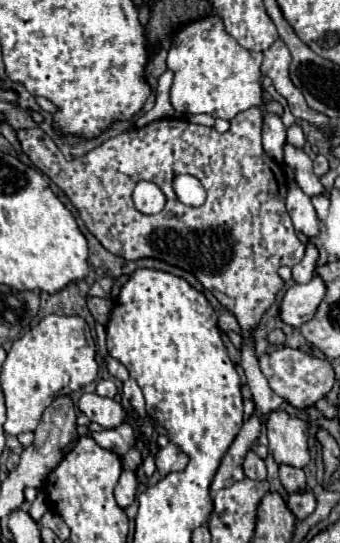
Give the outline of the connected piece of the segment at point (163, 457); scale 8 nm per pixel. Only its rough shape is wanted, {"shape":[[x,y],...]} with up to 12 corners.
{"shape":[[167,444],[157,450],[155,464],[161,476],[183,470],[187,456]]}

